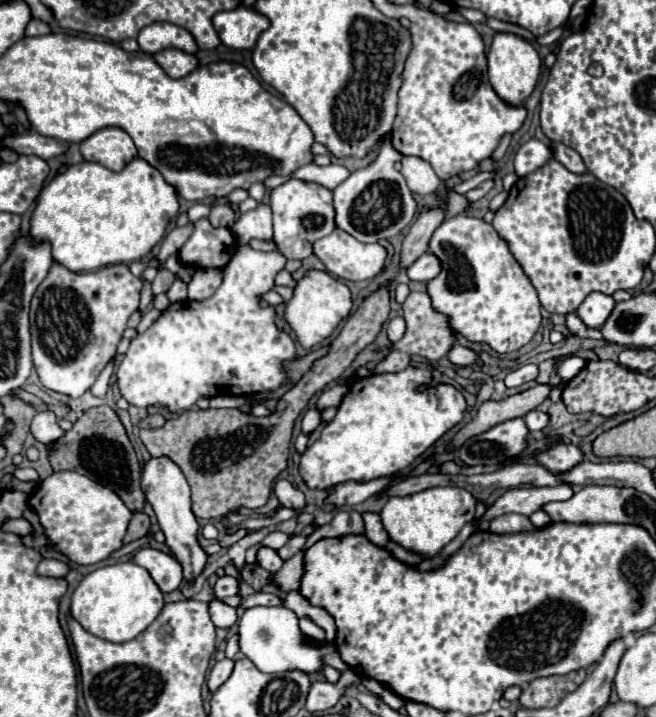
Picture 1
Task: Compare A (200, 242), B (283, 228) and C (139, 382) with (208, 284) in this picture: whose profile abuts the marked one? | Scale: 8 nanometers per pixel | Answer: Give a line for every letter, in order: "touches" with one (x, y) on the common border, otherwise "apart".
A: touches (208, 267)
B: apart
C: touches (213, 294)

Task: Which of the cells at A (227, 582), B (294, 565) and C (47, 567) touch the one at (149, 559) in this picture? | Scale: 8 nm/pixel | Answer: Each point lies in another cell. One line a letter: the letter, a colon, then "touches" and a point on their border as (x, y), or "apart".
A: apart
B: apart
C: apart

